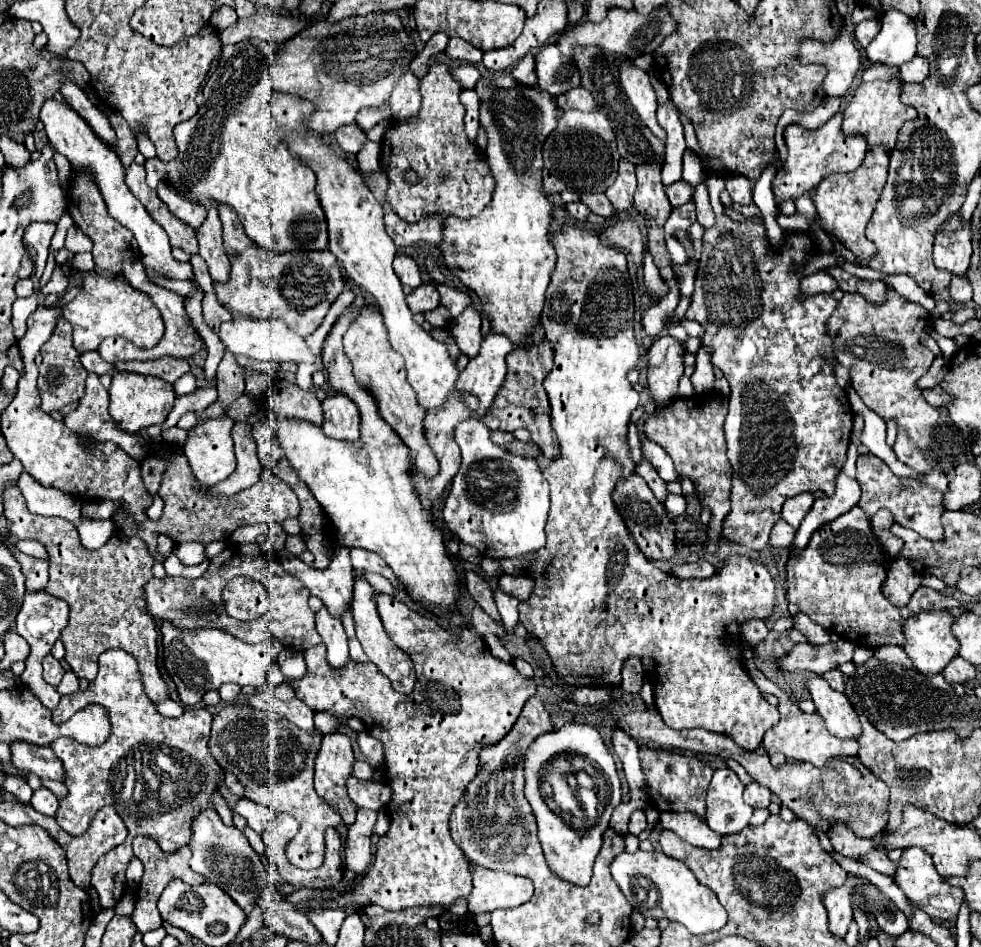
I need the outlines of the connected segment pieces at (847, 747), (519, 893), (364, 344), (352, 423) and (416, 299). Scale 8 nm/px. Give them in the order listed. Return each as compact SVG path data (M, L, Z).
M742 644L742 653L745 653L743 654L745 666L748 671L752 673L754 683L756 683L762 691L772 693L772 695L776 695L776 697L780 699L780 707L778 707L778 711L780 711L780 721L764 735L764 741L762 741L762 745L768 749L768 753L780 751L780 753L784 753L784 755L786 755L788 759L792 759L792 761L808 761L808 763L812 763L814 767L822 767L830 757L842 757L842 755L856 755L856 753L858 753L860 745L858 745L856 739L832 737L832 735L828 733L826 725L824 725L824 719L822 719L818 713L802 713L802 711L798 709L798 705L796 705L778 685L774 685L772 681L768 681L754 664L751 654L752 650L747 644Z
M474 865L474 889L468 895L470 913L490 913L494 909L512 909L532 897L532 881L528 877L490 871Z
M366 303L356 319L352 321L352 327L344 333L344 353L350 357L354 377L362 389L366 389L378 405L380 417L400 435L400 439L408 445L410 457L414 461L416 471L420 471L426 477L434 477L438 471L438 461L424 441L424 431L422 431L422 419L426 415L424 409L416 403L416 393L406 381L406 369L404 369L404 359L400 353L396 353L386 337L386 325L382 319L382 313L374 303Z
M346 395L326 397L322 401L324 423L322 431L328 437L356 441L360 437L360 411Z
M420 285L418 289L414 289L408 297L408 307L414 311L414 313L420 313L420 311L432 311L440 305L440 295L436 291L434 285Z

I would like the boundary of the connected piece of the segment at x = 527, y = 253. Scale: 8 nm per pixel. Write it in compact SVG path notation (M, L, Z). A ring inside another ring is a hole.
M504 71L492 79L482 79L476 85L480 97L480 125L488 135L486 161L496 181L490 205L476 217L460 219L456 215L446 217L446 231L440 243L444 263L448 269L470 287L482 301L482 311L490 319L492 331L508 335L514 343L524 345L528 339L528 329L532 329L542 313L544 293L550 283L550 275L556 267L556 251L550 241L552 223L552 201L542 187L542 145L546 137L558 125L556 99L542 89L532 89L528 85L516 85L516 79Z

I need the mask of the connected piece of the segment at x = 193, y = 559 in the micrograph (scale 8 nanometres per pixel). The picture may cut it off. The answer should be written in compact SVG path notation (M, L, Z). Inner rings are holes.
M180 543L174 547L174 555L184 563L184 565L198 565L204 561L204 543Z

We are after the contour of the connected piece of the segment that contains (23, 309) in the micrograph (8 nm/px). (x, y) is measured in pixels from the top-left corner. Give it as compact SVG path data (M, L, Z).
M32 293L26 299L16 299L14 301L14 307L12 307L12 315L14 315L12 325L14 325L14 335L18 339L24 337L24 333L26 333L26 319L28 319L30 313L36 311L36 307L38 307L38 295L36 293Z

